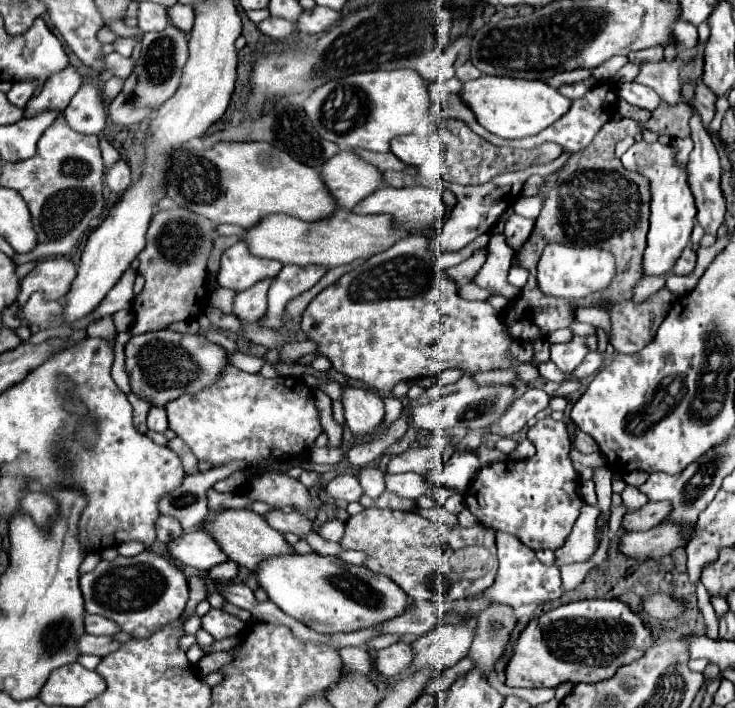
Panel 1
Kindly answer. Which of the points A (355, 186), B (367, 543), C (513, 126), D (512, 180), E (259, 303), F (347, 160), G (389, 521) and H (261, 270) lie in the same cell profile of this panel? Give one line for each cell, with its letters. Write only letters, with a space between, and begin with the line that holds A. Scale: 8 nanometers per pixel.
A F
B G
C
D
E
H

